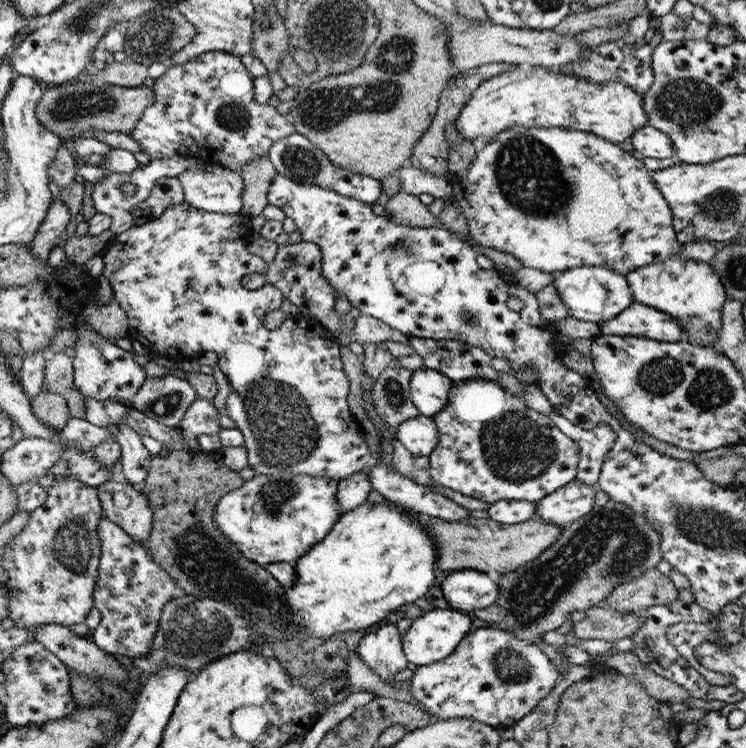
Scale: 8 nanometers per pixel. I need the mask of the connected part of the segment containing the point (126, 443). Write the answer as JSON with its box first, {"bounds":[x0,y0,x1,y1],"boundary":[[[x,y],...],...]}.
{"bounds":[106,422,152,491],"boundary":[[[126,422],[106,426],[115,440],[122,448],[120,470],[124,482],[132,485],[134,489],[142,491],[148,477],[152,456],[143,446],[141,436],[134,432]]]}

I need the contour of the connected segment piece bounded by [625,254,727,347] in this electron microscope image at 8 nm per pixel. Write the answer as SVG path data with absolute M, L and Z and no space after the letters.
M681 254L633 269L626 276L634 300L656 308L673 316L683 328L685 338L690 344L718 347L718 333L722 328L724 302L727 294L720 277L713 271L710 263L689 260Z

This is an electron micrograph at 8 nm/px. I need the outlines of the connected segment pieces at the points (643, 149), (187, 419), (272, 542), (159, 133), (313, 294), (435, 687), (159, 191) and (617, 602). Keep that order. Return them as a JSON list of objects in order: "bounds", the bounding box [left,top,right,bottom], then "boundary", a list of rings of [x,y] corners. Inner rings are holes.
[{"bounds":[631,124,675,159],"boundary":[[[646,124],[631,137],[633,150],[642,156],[667,159],[675,154],[672,141],[661,130]]]},{"bounds":[176,399,222,436],"boundary":[[[196,399],[184,413],[176,428],[192,435],[218,436],[222,428],[218,425],[219,413],[213,405],[213,399]]]},{"bounds":[215,475,342,566],"boundary":[[[256,475],[241,488],[227,492],[216,505],[215,525],[248,559],[267,566],[270,563],[295,563],[315,544],[324,540],[340,520],[342,509],[336,501],[338,479],[292,475]]]},{"bounds":[129,52,295,172],"boundary":[[[205,52],[184,64],[173,65],[154,81],[153,104],[142,114],[129,135],[139,142],[141,150],[152,159],[183,154],[200,158],[211,166],[218,164],[241,172],[246,163],[257,156],[267,156],[268,149],[275,142],[295,132],[292,118],[280,114],[275,103],[267,105],[256,102],[254,79],[255,76],[248,72],[241,58],[229,52]]]},{"bounds":[244,241,355,336],"boundary":[[[302,241],[300,244],[287,244],[278,249],[277,255],[269,264],[266,272],[250,273],[244,278],[244,285],[256,290],[270,283],[282,292],[286,299],[295,304],[299,310],[306,308],[328,329],[332,335],[338,336],[348,332],[355,324],[355,319],[350,315],[341,316],[335,311],[337,301],[334,287],[323,277],[321,271],[322,253],[318,245]]]},{"bounds":[394,626,558,729],"boundary":[[[492,626],[468,632],[450,656],[417,666],[408,682],[394,687],[412,692],[412,698],[422,702],[434,720],[472,719],[508,729],[548,696],[558,677],[557,668],[538,644],[527,643],[511,632]]]},{"bounds":[133,176,184,225],"boundary":[[[172,176],[159,178],[144,202],[135,206],[133,221],[143,225],[158,218],[166,208],[184,202],[181,182]]]},{"bounds":[606,567,678,613],"boundary":[[[655,567],[614,589],[606,602],[612,610],[636,613],[641,608],[650,608],[657,604],[673,604],[677,600],[678,590],[672,585],[672,580]]]}]

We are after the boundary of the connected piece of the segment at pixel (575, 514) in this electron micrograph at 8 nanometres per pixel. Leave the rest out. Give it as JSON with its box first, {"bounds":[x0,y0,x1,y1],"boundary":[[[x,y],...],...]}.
{"bounds":[536,479,599,527],"boundary":[[[575,479],[538,502],[536,520],[558,527],[567,527],[592,511],[596,505],[594,496],[597,491],[599,489],[592,489]]]}

